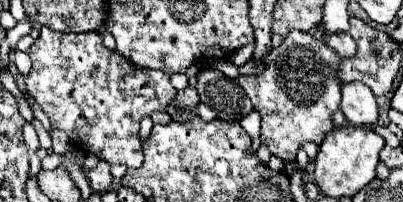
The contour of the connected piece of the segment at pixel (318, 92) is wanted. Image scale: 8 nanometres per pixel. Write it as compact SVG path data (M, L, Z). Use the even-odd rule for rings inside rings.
M289 31L279 47L271 47L263 57L263 71L257 75L239 77L239 85L253 103L253 109L261 115L261 143L269 147L271 155L283 163L295 161L297 151L313 141L321 143L333 129L331 115L341 103L341 79L337 53L317 53L315 39L303 31Z

